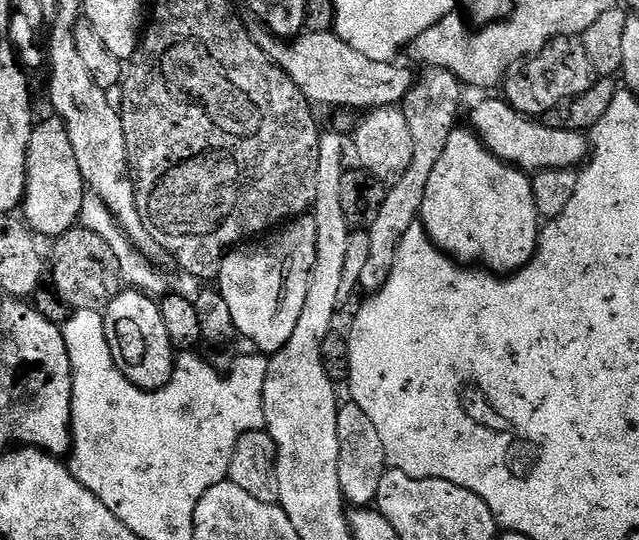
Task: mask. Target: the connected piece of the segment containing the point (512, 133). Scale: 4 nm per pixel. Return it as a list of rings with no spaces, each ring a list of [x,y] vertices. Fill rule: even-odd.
[[[502,98],[486,100],[483,104],[476,105],[470,116],[470,124],[474,135],[493,156],[500,158],[505,164],[521,168],[527,174],[550,171],[553,168],[574,170],[585,165],[590,154],[590,141],[581,131],[554,129],[546,123],[535,122],[531,117],[516,111]]]

